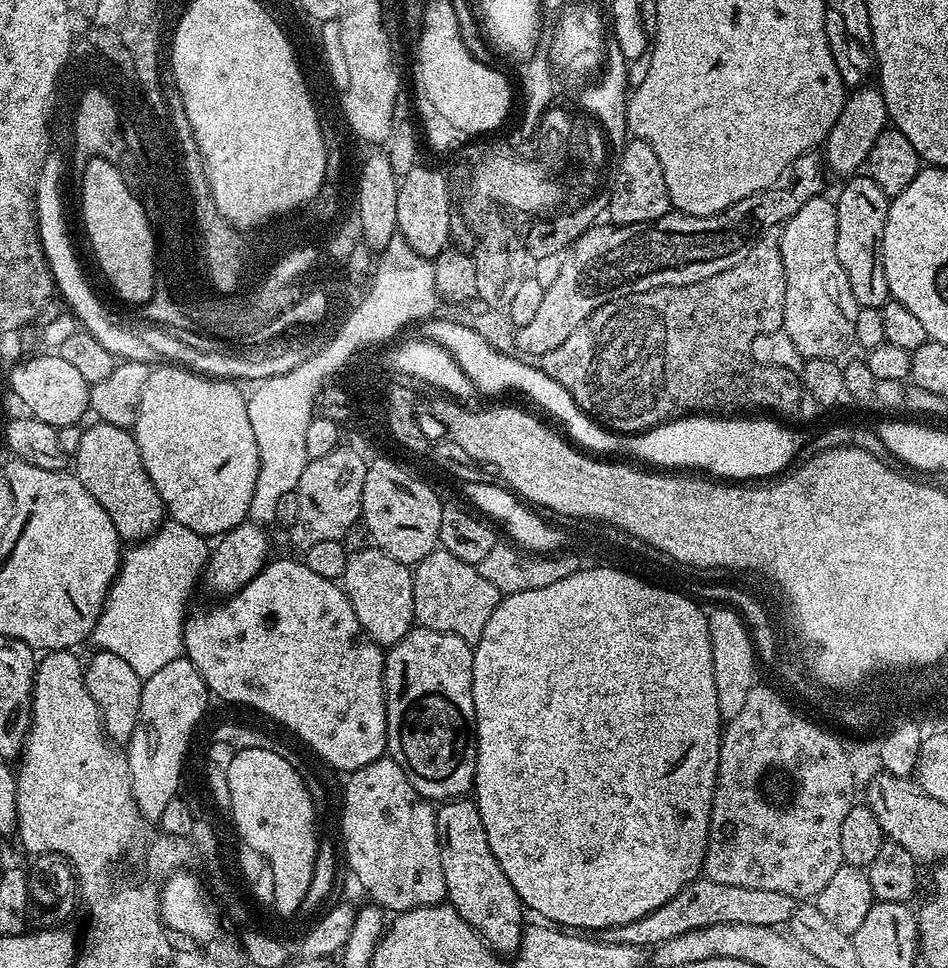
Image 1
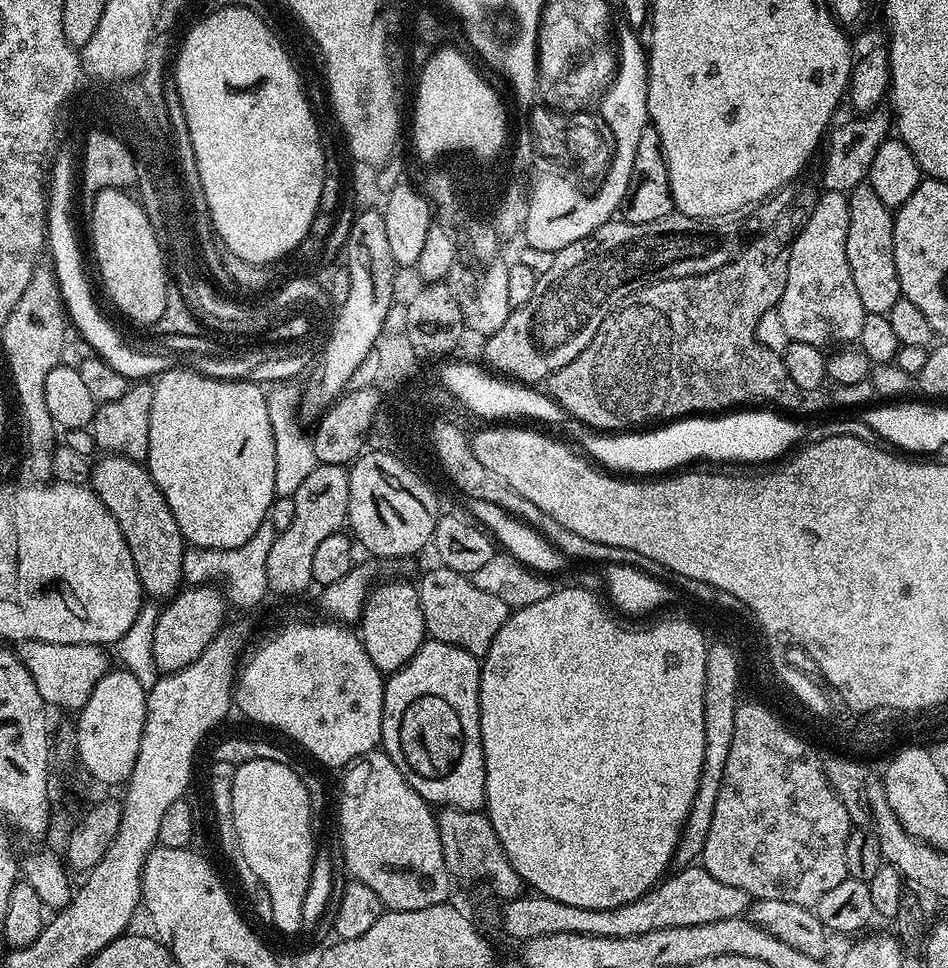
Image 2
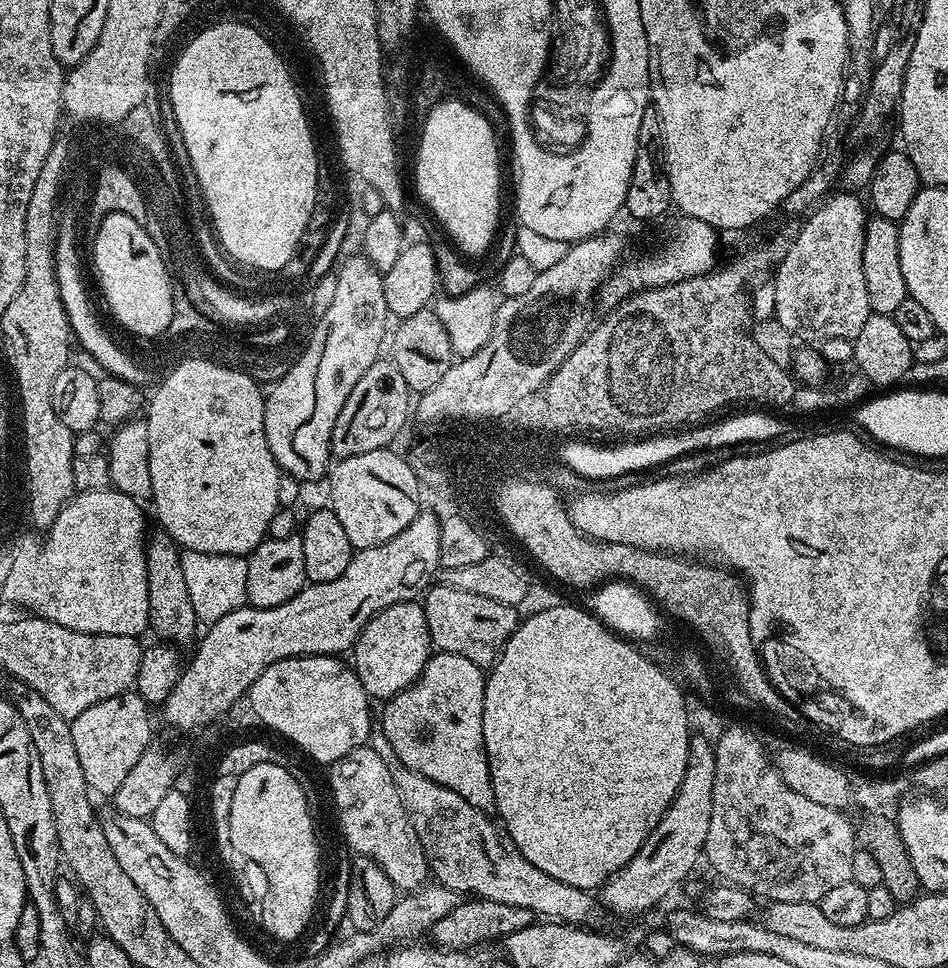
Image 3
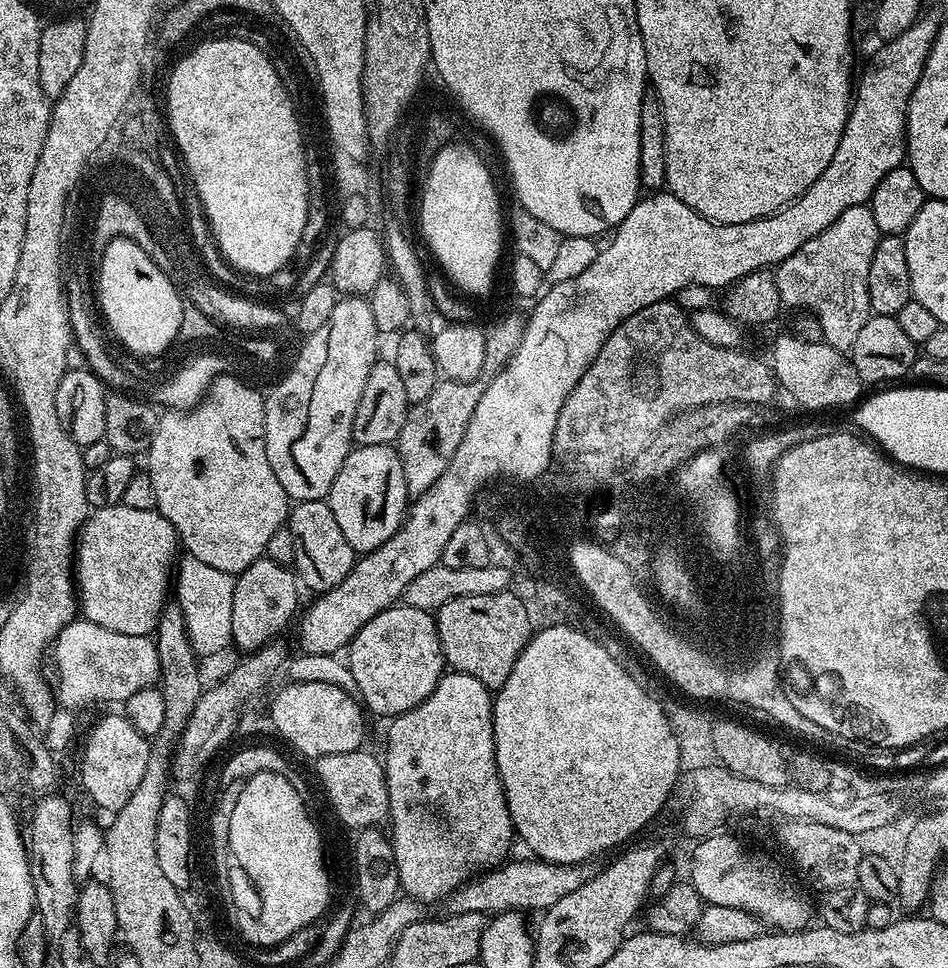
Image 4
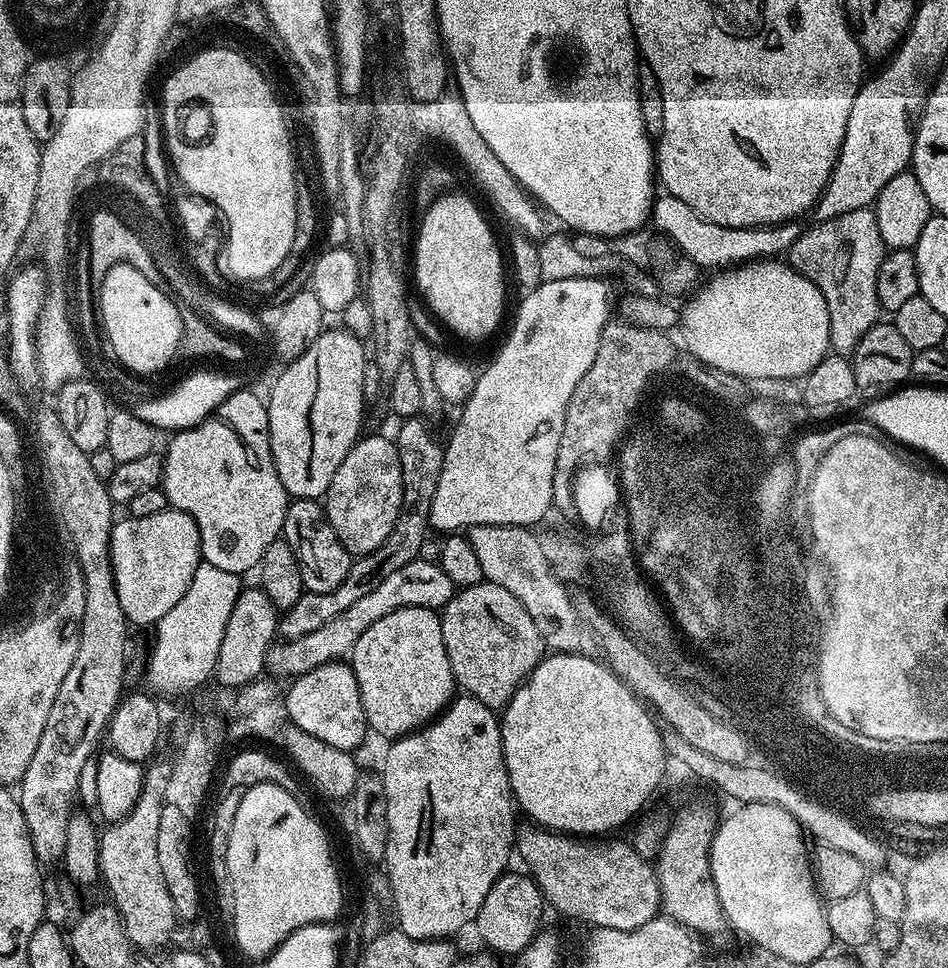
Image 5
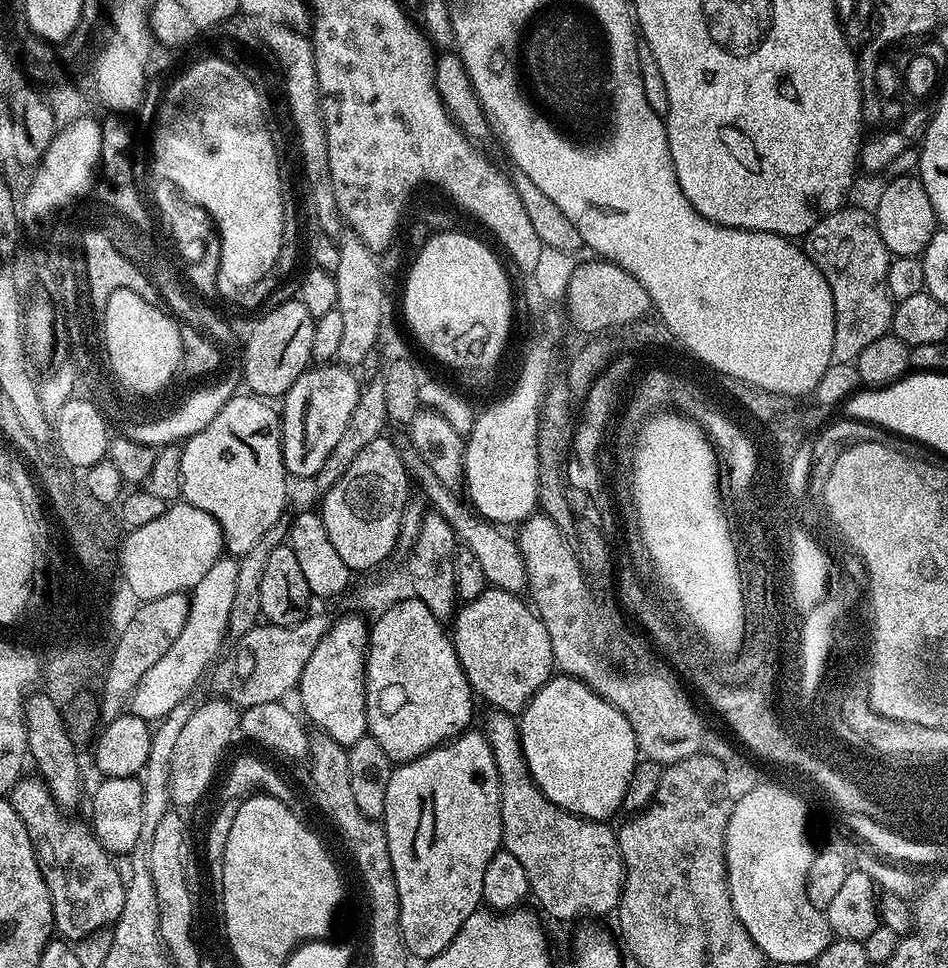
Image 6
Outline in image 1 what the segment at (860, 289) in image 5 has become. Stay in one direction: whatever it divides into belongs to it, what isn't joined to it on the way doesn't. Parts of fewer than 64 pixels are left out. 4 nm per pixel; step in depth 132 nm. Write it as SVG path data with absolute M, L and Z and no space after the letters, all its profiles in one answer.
M821 194L810 198L810 202L806 202L806 206L802 206L802 210L798 210L798 214L794 214L789 220L784 221L782 227L779 229L778 235L780 237L780 249L782 250L782 262L784 263L784 269L786 270L786 310L784 311L784 327L783 330L786 334L790 336L794 346L797 347L797 350L801 353L804 358L809 360L835 360L839 361L841 359L840 355L847 350L848 347L853 347L856 335L854 334L854 322L858 318L860 313L860 308L856 303L854 298L854 290L850 290L850 281L846 278L846 270L842 270L842 262L838 262L838 214L836 213L836 205L831 199L827 200L827 195Z

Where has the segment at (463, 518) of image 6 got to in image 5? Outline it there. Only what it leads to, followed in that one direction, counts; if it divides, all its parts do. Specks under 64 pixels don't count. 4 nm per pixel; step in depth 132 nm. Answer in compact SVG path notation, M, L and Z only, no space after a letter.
M479 524L467 529L466 535L478 563L482 565L485 581L502 586L502 590L510 590L510 594L522 602L526 614L530 614L534 626L538 626L545 649L571 656L599 657L600 643L596 640L596 633L580 617L577 605L572 605L567 590L563 588L565 585L543 557L537 533L532 532L535 531L514 524Z

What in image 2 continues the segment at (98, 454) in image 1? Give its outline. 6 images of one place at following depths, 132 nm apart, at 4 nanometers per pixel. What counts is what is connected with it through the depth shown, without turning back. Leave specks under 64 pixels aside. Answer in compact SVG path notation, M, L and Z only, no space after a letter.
M101 455L92 464L90 487L118 522L118 530L122 530L122 538L126 538L126 546L130 546L130 558L134 558L134 570L138 570L145 593L156 602L171 600L185 583L182 558L186 541L147 467L125 456Z

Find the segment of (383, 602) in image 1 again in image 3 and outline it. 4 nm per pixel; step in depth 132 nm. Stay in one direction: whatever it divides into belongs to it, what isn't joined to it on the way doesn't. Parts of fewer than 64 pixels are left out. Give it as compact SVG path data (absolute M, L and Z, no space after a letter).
M423 603L395 604L379 612L356 639L354 671L373 701L387 702L420 677L432 651Z

